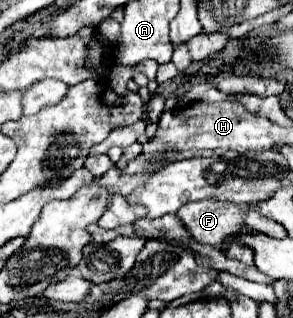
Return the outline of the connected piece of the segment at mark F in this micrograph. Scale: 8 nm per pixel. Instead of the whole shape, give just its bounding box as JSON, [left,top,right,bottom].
[178,199,250,245]

